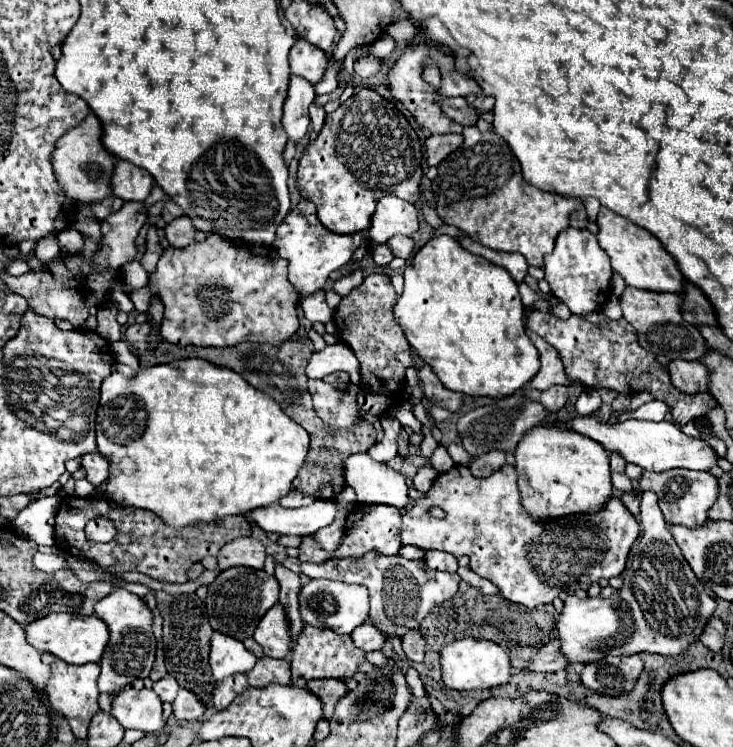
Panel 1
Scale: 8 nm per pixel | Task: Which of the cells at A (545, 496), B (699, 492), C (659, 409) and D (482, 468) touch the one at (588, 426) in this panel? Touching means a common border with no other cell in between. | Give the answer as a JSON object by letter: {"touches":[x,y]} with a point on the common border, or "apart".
{"A":{"touches":[586,436]},"B":{"touches":[674,468]},"C":{"touches":[647,419]},"D":"apart"}

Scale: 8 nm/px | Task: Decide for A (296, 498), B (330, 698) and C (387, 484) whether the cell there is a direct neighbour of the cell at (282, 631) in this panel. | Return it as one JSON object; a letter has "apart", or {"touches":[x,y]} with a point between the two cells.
{"A":"apart","B":"apart","C":"apart"}

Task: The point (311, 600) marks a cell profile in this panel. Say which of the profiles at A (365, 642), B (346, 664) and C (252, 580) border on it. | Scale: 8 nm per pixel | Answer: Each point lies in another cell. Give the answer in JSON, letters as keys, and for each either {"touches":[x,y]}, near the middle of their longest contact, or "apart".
{"A":{"touches":[358,626]},"B":{"touches":[327,628]},"C":"apart"}

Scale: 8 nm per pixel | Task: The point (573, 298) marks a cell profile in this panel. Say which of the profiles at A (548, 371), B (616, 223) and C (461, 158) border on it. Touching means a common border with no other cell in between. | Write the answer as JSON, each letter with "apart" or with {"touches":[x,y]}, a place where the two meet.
{"A":"apart","B":{"touches":[605,252]},"C":{"touches":[554,245]}}

